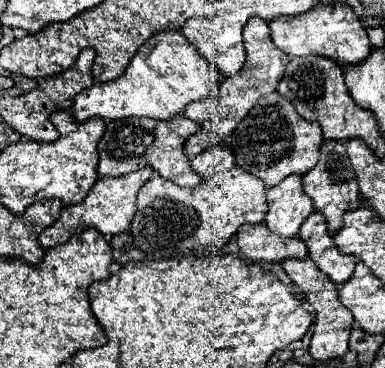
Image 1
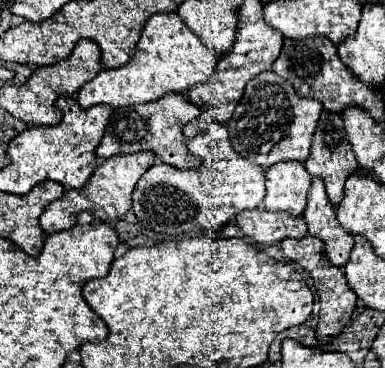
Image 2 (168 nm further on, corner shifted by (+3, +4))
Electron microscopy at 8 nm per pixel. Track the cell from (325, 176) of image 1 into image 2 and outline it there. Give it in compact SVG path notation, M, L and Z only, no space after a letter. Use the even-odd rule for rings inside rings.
M326 110L322 112L322 116L318 120L318 126L316 126L316 132L314 132L314 140L312 140L312 154L304 162L304 166L306 166L310 176L322 176L328 200L332 202L332 206L338 206L342 202L342 196L344 196L346 178L360 170L360 166L358 166L358 162L352 154L350 142L346 140L346 132L344 132L344 124L342 124L340 114L326 112Z

